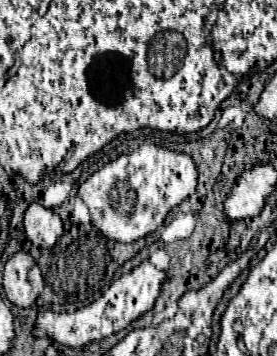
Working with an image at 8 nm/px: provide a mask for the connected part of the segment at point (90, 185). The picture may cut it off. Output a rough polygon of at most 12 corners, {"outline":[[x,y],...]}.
{"outline":[[153,143],[79,185],[91,223],[131,243],[195,193],[187,153]]}

